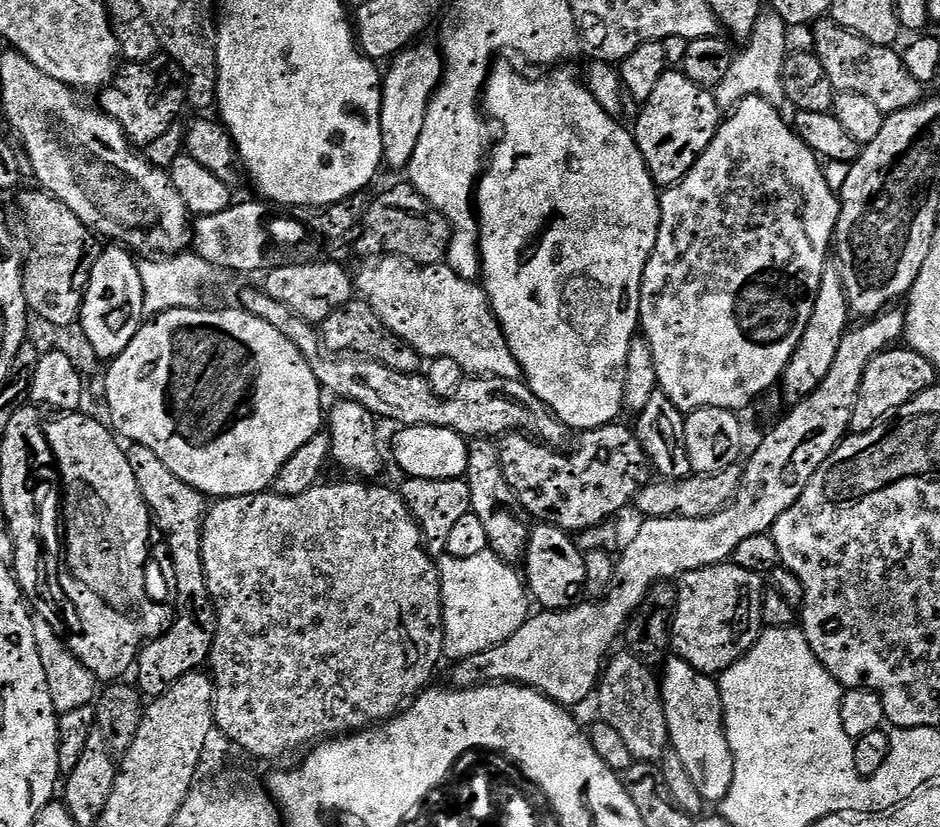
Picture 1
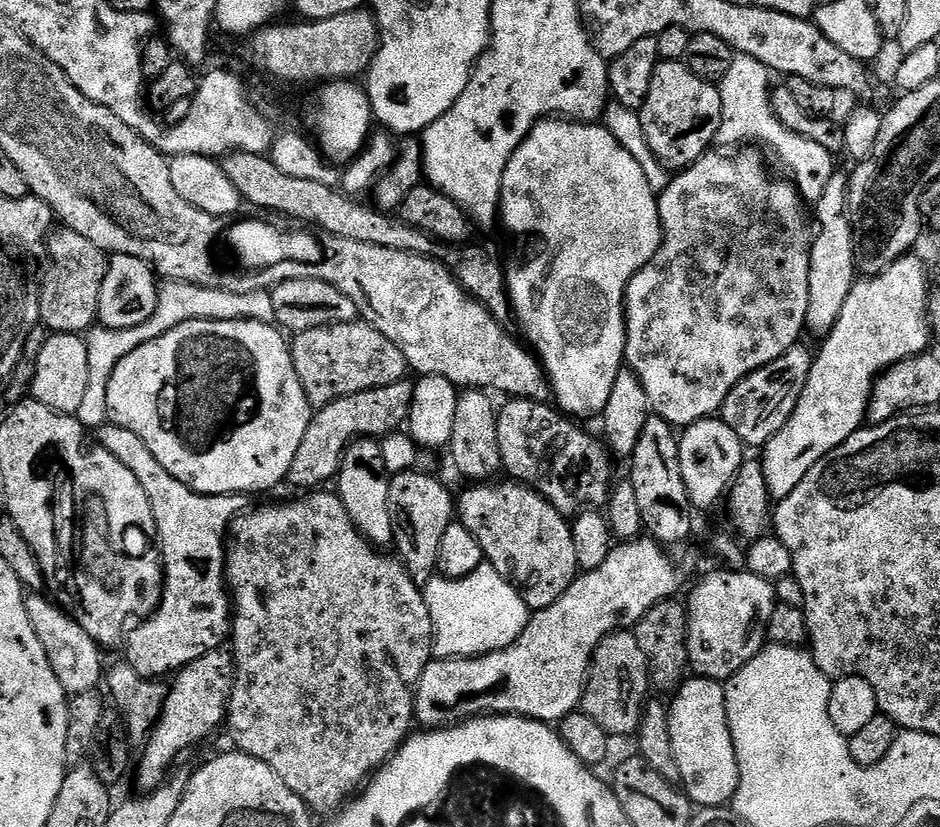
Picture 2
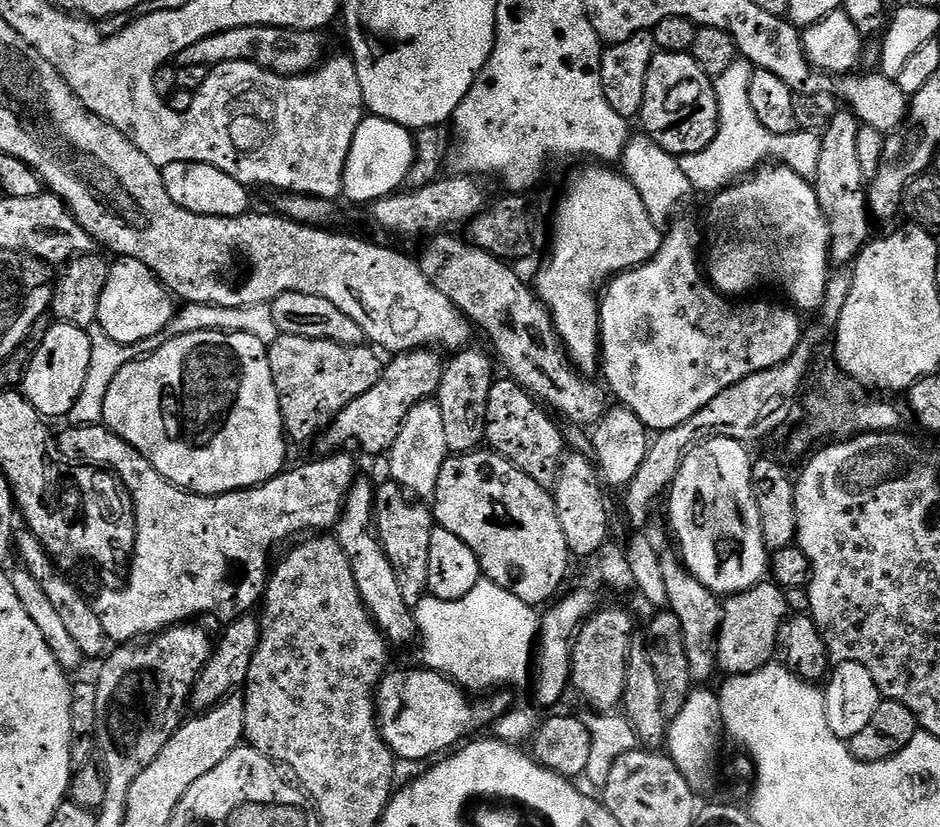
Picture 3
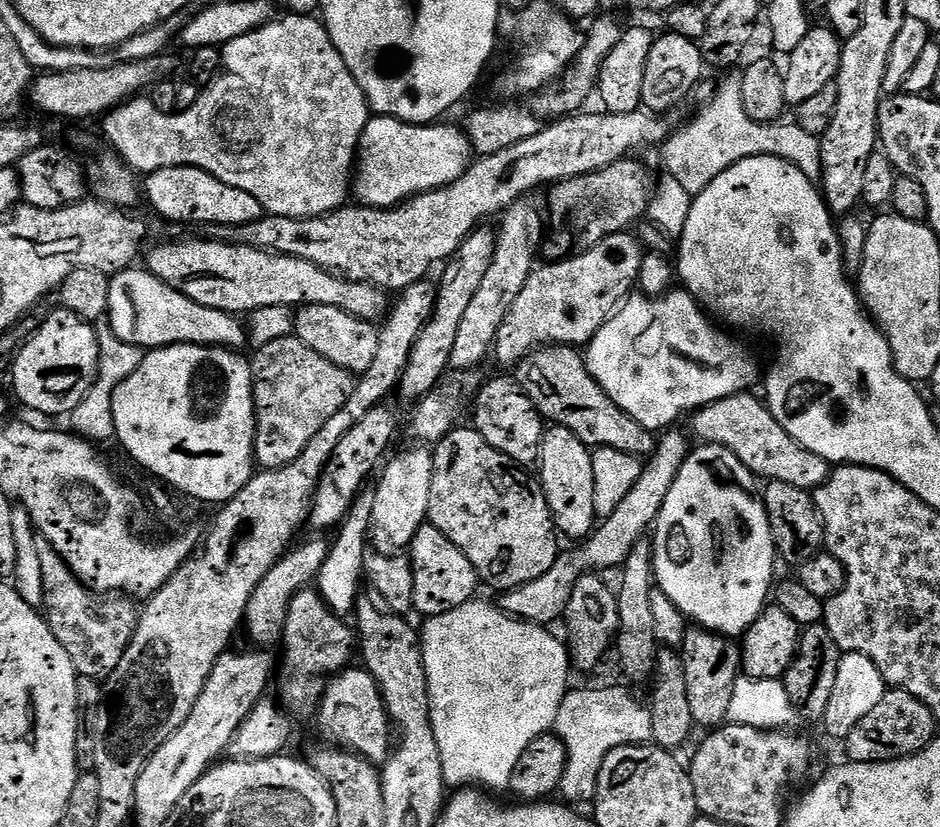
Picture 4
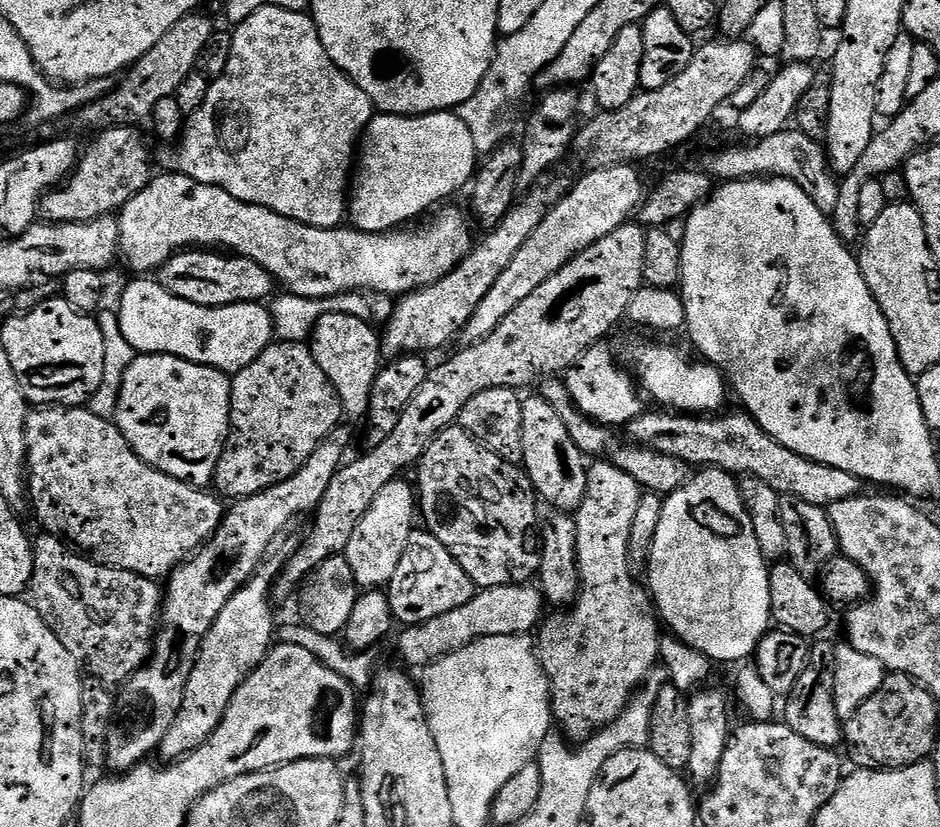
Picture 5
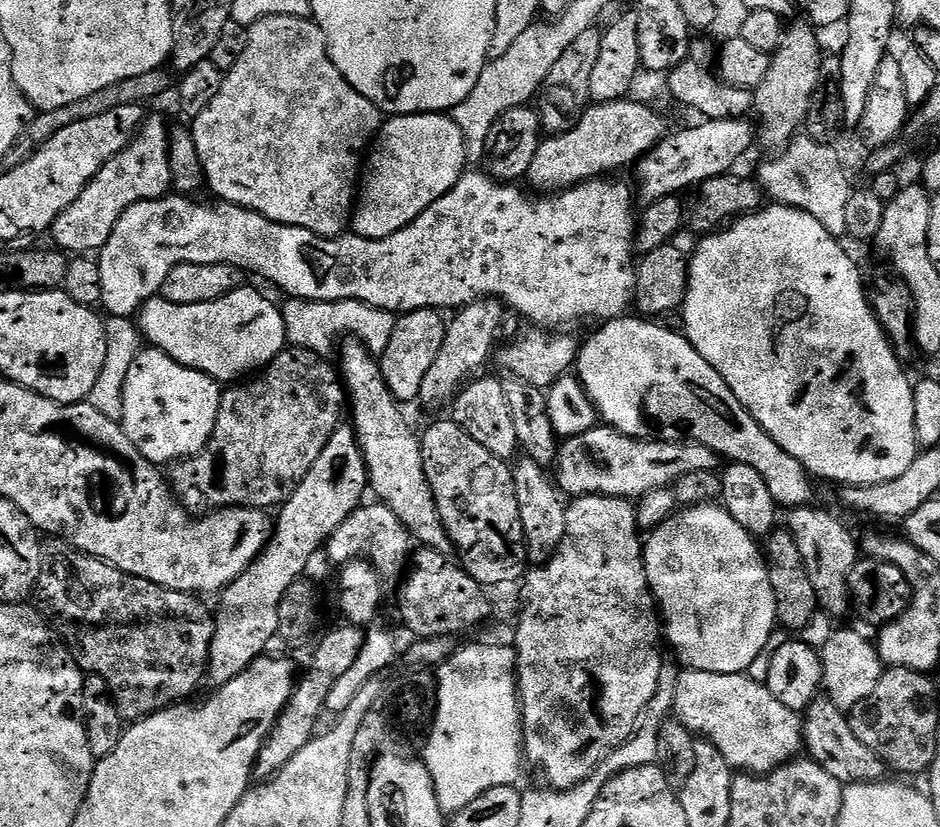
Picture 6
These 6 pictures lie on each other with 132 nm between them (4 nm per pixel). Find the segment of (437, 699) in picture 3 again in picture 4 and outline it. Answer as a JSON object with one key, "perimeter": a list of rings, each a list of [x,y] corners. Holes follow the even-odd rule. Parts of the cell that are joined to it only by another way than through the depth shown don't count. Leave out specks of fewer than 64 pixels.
{"perimeter":[[[349,666],[343,672],[327,681],[324,695],[320,698],[319,716],[320,732],[328,739],[325,741],[331,742],[333,745],[349,752],[355,752],[357,756],[362,756],[365,760],[377,766],[383,765],[384,761],[388,759],[390,755],[390,743],[388,744],[390,721],[388,719],[388,711],[384,705],[378,682],[363,667]]]}

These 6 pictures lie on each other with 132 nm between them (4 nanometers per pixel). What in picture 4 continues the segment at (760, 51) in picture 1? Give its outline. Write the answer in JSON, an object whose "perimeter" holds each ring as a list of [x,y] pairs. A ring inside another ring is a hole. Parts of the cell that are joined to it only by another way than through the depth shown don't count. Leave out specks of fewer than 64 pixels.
{"perimeter":[[[725,76],[728,77],[717,86],[712,101],[704,108],[704,113],[693,124],[686,125],[681,132],[673,131],[664,141],[663,171],[677,179],[679,185],[692,197],[706,190],[706,186],[710,186],[710,182],[714,182],[714,178],[718,178],[722,170],[751,156],[777,156],[788,160],[798,166],[798,170],[802,170],[806,178],[819,181],[822,170],[821,137],[806,134],[806,130],[802,130],[795,122],[756,124],[742,106],[740,76]]]}

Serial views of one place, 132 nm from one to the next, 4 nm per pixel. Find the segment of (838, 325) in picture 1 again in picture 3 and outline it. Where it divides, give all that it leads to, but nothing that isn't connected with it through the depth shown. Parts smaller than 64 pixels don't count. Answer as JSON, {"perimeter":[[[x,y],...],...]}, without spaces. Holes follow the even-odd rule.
{"perimeter":[[[840,110],[820,136],[818,170],[814,177],[814,187],[818,206],[830,230],[828,254],[831,263],[836,266],[851,265],[870,240],[866,177],[862,174],[862,166],[858,162],[858,130],[861,126],[851,111]]]}

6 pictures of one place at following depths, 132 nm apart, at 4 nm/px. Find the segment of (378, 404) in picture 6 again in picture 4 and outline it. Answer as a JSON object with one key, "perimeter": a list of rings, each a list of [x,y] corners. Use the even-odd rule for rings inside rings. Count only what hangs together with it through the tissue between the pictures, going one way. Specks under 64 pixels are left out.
{"perimeter":[[[306,304],[297,307],[294,312],[294,334],[310,350],[322,354],[334,366],[342,366],[342,370],[353,374],[359,374],[370,370],[370,365],[374,363],[374,357],[378,351],[379,327],[375,323],[359,320],[346,310],[338,310],[334,306],[314,306]]]}

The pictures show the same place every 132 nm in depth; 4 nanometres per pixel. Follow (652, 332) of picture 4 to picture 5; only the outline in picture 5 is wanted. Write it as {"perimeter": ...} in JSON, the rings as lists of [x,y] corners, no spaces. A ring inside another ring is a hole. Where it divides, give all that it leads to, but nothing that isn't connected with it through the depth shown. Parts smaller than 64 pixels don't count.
{"perimeter":[[[607,343],[595,344],[577,364],[573,364],[566,373],[568,393],[572,396],[572,403],[588,417],[601,426],[627,426],[635,416],[645,411],[646,405],[640,401],[641,393],[638,384],[616,365],[616,356],[607,348]]]}

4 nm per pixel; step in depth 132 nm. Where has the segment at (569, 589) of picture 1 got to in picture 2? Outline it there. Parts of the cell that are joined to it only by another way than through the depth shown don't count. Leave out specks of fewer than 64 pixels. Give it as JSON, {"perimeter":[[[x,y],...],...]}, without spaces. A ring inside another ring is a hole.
{"perimeter":[[[511,478],[499,482],[476,482],[458,496],[458,520],[478,538],[487,563],[502,574],[502,578],[511,580],[520,591],[520,596],[530,610],[539,610],[558,602],[562,594],[575,582],[578,575],[578,554],[574,554],[574,538],[571,523],[552,505],[532,488]]]}

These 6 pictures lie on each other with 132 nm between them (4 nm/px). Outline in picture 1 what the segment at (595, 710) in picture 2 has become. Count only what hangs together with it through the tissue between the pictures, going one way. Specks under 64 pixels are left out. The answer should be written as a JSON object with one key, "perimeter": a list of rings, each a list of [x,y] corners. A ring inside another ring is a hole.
{"perimeter":[[[627,650],[621,652],[621,656],[613,655],[607,661],[594,693],[596,708],[600,711],[598,716],[626,742],[633,761],[656,764],[663,761],[664,753],[670,748],[660,682],[657,673],[647,668],[637,656]]]}

